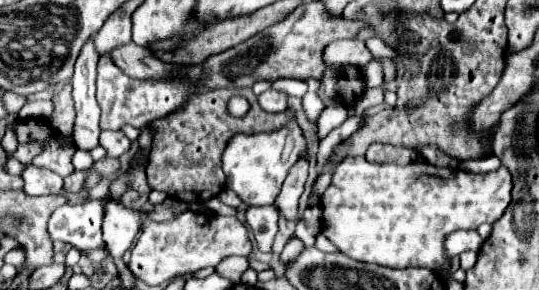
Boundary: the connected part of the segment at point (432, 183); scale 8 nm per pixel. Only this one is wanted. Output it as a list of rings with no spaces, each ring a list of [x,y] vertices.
[[[345,157],[335,169],[331,185],[321,195],[323,235],[355,261],[377,263],[391,269],[409,265],[437,269],[445,265],[445,273],[449,273],[449,261],[443,255],[443,237],[455,229],[477,229],[481,223],[495,223],[511,203],[511,187],[513,179],[507,167],[499,167],[491,173],[471,173],[465,169],[433,167],[431,163],[401,167],[367,163],[365,157]]]

